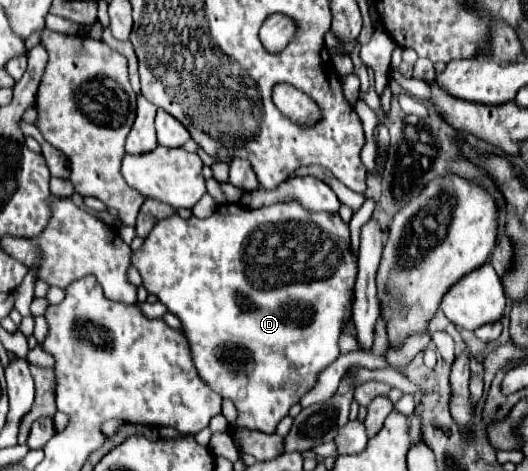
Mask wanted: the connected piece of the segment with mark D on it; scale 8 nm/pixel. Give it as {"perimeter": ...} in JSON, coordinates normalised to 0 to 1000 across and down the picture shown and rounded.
{"perimeter":[[[559,429],[487,446],[419,433],[384,467],[369,459],[347,467],[328,454],[294,476],[248,556],[267,577],[278,620],[294,624],[343,679],[347,705],[362,722],[377,798],[449,862],[453,892],[445,904],[521,917],[528,892],[597,815],[600,794],[642,756],[638,718],[665,671],[676,552],[661,531],[661,480],[638,454],[585,450]]]}

